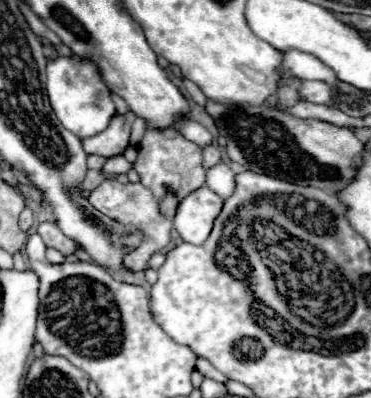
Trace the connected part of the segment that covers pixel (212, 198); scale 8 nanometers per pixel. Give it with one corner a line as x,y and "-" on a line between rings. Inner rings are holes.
207,186
191,192
191,196
179,204
179,212
173,220
181,238
189,244
203,244
209,238
213,224
223,210
223,204
225,200
211,192

